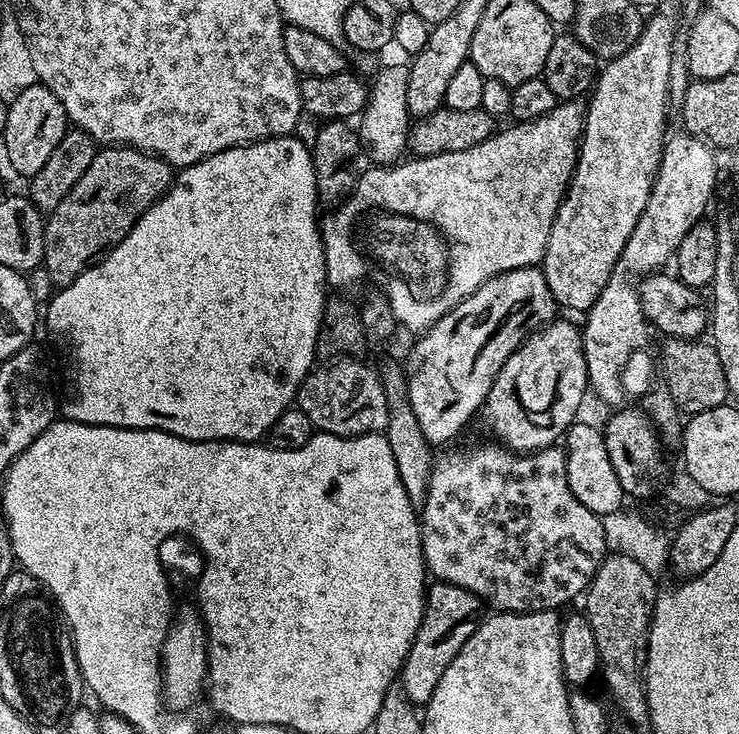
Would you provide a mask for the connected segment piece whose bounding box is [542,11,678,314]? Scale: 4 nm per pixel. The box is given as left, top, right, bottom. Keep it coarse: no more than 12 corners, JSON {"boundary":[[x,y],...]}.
{"boundary":[[677,17],[603,65],[542,261],[584,314],[650,198]]}

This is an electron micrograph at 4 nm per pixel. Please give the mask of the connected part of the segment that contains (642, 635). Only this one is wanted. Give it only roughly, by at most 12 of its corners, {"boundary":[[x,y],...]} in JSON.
{"boundary":[[600,561],[582,608],[602,680],[643,693],[657,577]]}

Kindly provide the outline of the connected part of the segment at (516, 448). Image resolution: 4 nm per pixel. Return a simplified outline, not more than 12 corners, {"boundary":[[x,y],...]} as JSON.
{"boundary":[[537,327],[496,375],[505,448],[555,445],[589,391],[581,329]]}

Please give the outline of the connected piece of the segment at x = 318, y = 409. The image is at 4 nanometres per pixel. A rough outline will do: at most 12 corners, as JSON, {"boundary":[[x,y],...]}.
{"boundary":[[360,358],[313,367],[294,404],[313,429],[380,434],[386,391]]}

